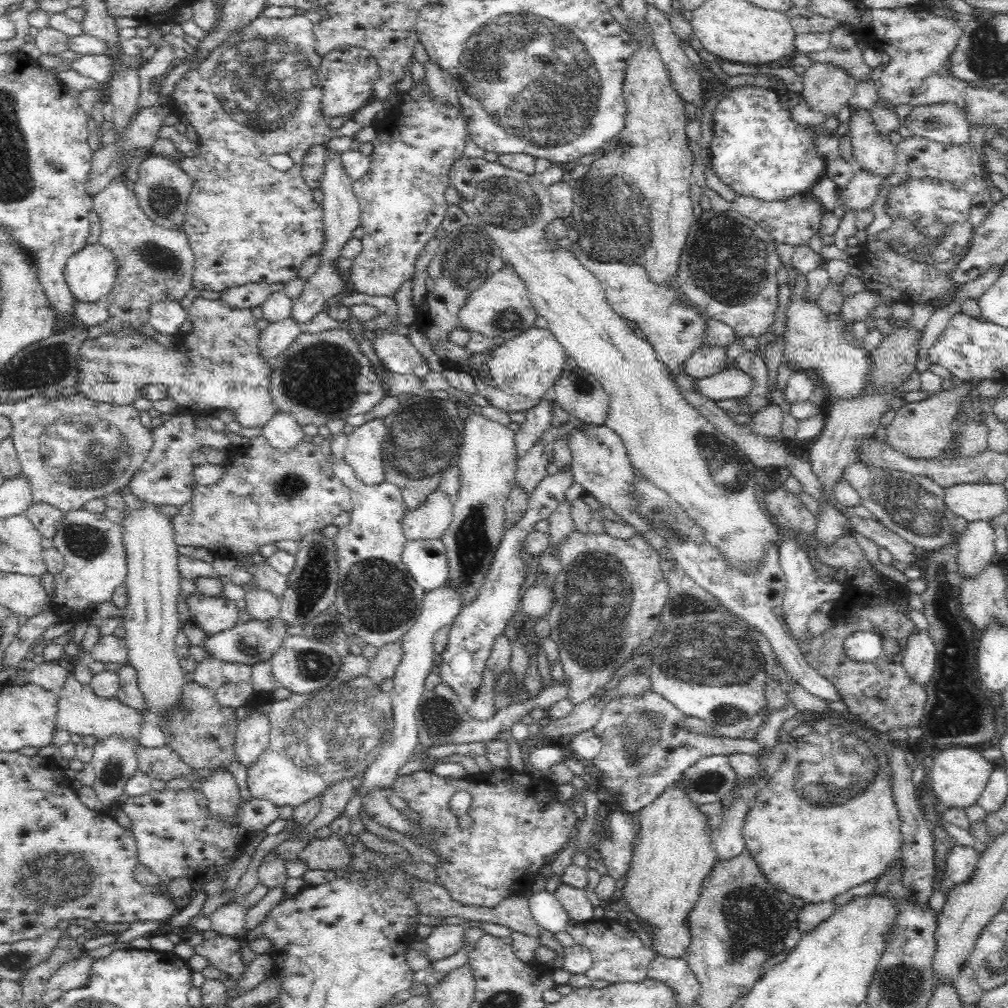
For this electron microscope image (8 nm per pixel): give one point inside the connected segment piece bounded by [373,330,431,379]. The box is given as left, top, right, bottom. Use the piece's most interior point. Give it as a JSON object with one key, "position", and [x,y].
{"position":[398,355]}

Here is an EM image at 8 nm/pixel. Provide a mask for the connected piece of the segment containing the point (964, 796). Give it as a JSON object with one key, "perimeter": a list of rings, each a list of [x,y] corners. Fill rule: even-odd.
{"perimeter":[[[966,746],[950,748],[934,757],[931,770],[931,790],[939,804],[946,809],[967,809],[975,804],[986,788],[990,773],[996,764],[986,760],[980,750],[972,750]]]}

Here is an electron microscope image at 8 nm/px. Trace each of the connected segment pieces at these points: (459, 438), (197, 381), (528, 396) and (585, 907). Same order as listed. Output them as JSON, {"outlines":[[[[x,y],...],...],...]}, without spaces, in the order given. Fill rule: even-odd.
{"outlines":[[[[430,392],[411,395],[401,401],[383,421],[387,428],[381,444],[385,481],[398,486],[405,506],[411,512],[439,488],[444,472],[458,465],[463,445],[463,421],[458,417],[453,399],[438,399]]],[[[200,296],[196,297],[185,311],[187,319],[192,322],[193,330],[178,337],[176,346],[169,350],[144,335],[118,339],[112,334],[102,334],[93,340],[87,338],[79,349],[76,360],[78,368],[76,388],[94,401],[124,406],[133,404],[138,391],[145,384],[163,384],[167,387],[167,396],[180,408],[188,410],[224,408],[234,411],[235,420],[244,428],[263,427],[276,412],[269,391],[273,364],[261,360],[258,351],[261,332],[256,328],[257,320],[252,315],[252,308],[238,309],[218,299],[210,300]]],[[[530,328],[513,340],[495,346],[490,352],[476,354],[469,362],[469,372],[478,394],[484,396],[490,405],[508,414],[524,412],[550,394],[554,383],[571,367],[567,358],[564,347],[549,329]]],[[[562,883],[554,890],[553,895],[561,902],[572,920],[581,923],[593,920],[594,907],[586,895],[586,888],[578,889]]]]}

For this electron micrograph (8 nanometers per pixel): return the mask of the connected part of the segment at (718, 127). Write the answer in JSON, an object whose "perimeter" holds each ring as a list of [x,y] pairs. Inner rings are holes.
{"perimeter":[[[740,85],[736,90],[728,92],[712,114],[712,144],[709,148],[709,161],[712,162],[714,174],[732,189],[738,196],[753,197],[762,201],[786,201],[810,186],[814,186],[826,172],[826,160],[818,153],[818,140],[833,136],[824,128],[802,125],[794,122],[790,116],[790,108],[780,104],[778,93],[768,87],[750,87]]]}

